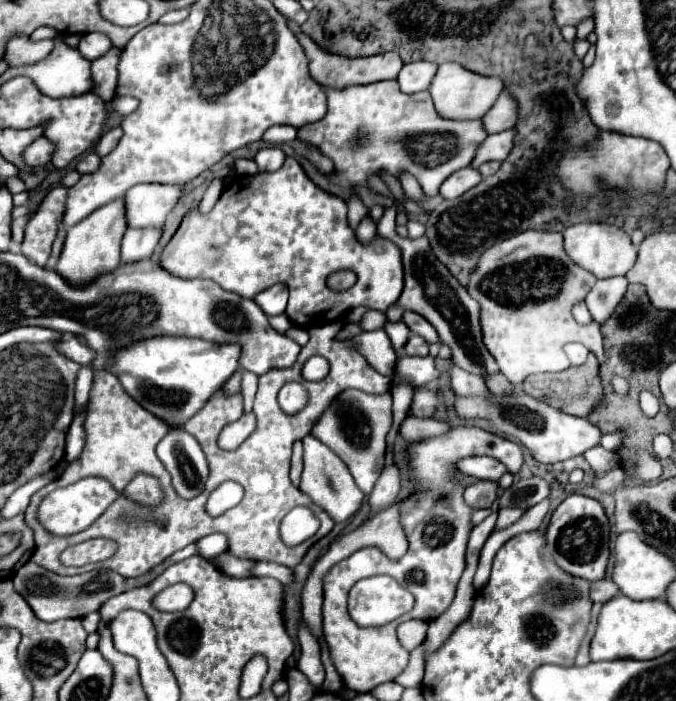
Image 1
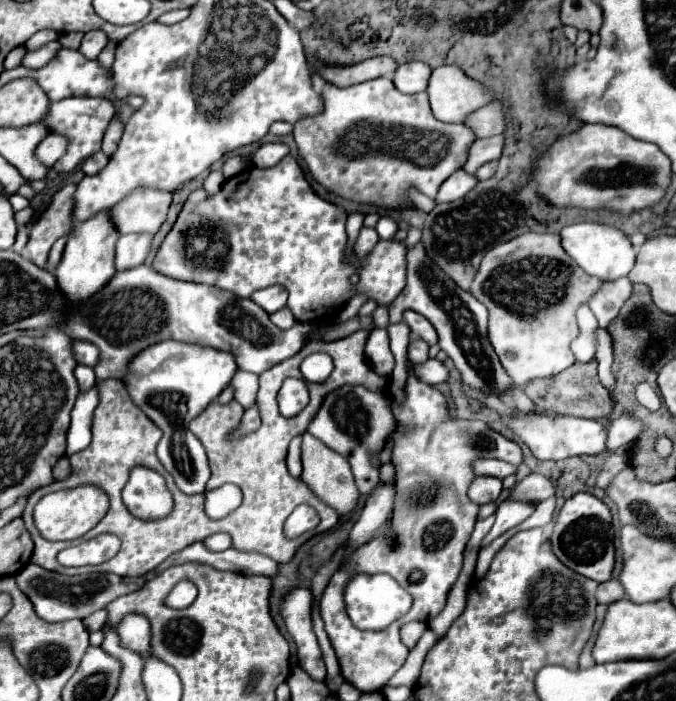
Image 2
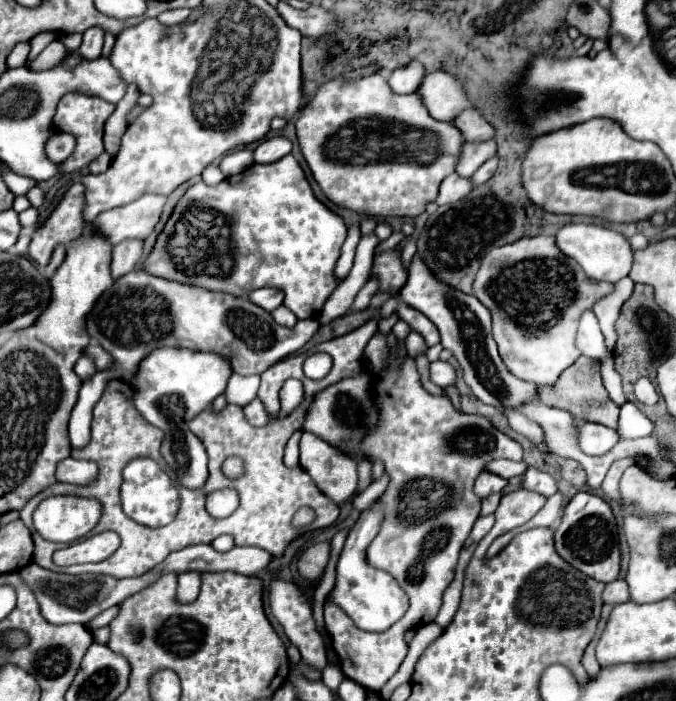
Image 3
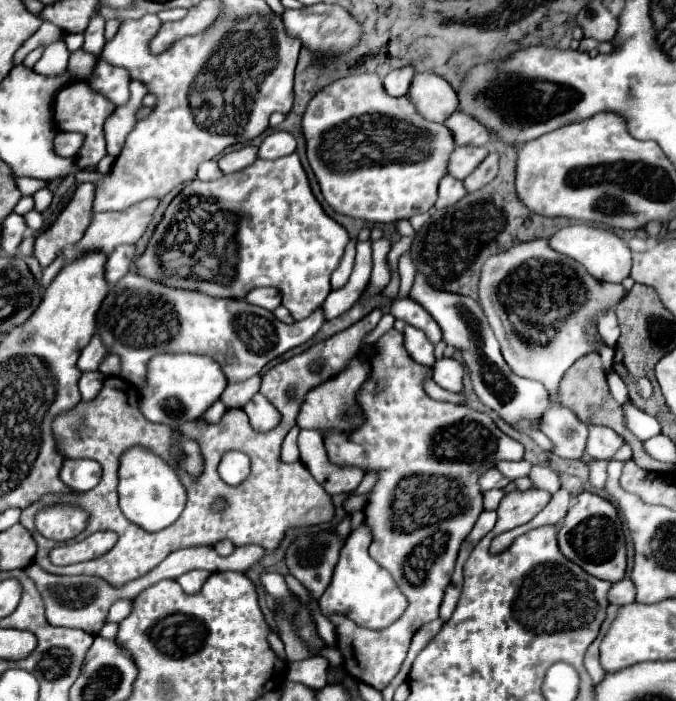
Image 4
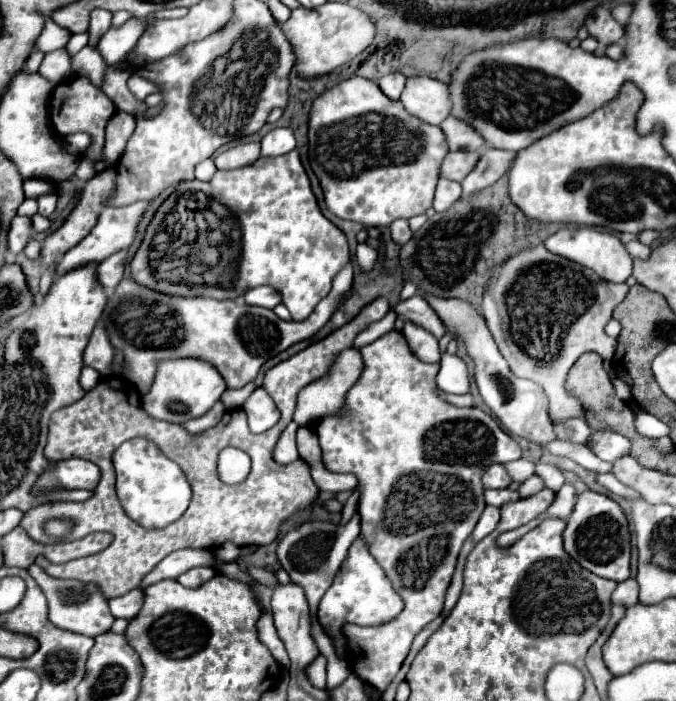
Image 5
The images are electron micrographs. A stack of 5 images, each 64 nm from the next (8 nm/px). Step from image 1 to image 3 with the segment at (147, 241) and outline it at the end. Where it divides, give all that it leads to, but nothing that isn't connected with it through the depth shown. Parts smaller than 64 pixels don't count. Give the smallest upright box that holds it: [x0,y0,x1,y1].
[112,240,142,280]

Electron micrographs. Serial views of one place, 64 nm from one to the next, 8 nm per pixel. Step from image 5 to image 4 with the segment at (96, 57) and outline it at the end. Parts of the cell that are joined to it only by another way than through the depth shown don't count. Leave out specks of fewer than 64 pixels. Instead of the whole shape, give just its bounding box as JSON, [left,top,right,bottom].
[68,50,98,78]

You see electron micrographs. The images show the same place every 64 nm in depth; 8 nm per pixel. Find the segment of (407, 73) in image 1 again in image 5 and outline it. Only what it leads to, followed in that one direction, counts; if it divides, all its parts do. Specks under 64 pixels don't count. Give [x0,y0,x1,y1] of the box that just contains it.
[378,74,406,100]

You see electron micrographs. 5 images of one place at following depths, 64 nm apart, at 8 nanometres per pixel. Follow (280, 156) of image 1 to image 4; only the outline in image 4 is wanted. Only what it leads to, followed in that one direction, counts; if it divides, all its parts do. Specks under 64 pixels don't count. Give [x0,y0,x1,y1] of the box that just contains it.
[258,130,296,160]

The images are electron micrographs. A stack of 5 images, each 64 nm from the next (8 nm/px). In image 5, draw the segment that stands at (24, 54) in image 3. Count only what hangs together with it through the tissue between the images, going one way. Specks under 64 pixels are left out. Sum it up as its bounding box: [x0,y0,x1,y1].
[36,22,72,54]

